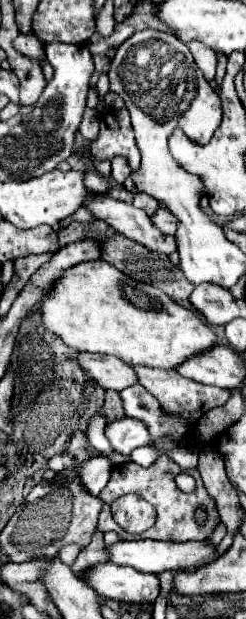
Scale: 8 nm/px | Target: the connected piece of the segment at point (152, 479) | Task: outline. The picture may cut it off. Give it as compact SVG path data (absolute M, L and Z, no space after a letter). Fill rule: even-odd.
M161 455L151 467L141 467L141 465L133 463L133 461L125 463L125 465L115 465L113 471L111 471L111 479L109 479L107 487L103 489L103 493L99 493L99 497L101 497L103 503L105 503L103 509L101 509L101 513L99 513L101 531L115 531L115 533L117 533L121 539L125 539L125 541L127 541L127 539L205 541L205 537L209 537L209 533L213 531L213 525L217 525L217 521L221 521L219 511L217 511L217 503L215 503L215 499L211 499L211 497L207 495L207 489L205 489L203 479L201 479L201 475L199 475L197 469L189 469L189 471L187 471L187 473L191 473L191 475L195 477L197 489L195 489L193 493L183 493L183 491L179 491L177 485L175 485L175 475L181 473L181 471L183 471L183 469L181 469L173 459L169 459L167 455ZM127 493L135 493L135 495L143 497L147 503L151 503L151 505L155 507L155 511L157 511L157 521L155 521L155 525L153 525L151 529L133 535L133 533L123 531L123 529L117 525L117 521L113 519L113 513L109 511L109 505L111 505L117 497L127 495ZM199 505L203 505L203 507L207 509L207 515L209 515L205 527L199 527L199 525L195 523L195 517L193 517L193 513L195 513L195 509L197 509Z

